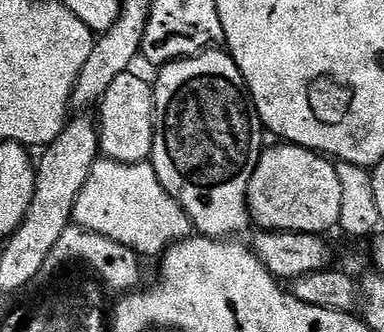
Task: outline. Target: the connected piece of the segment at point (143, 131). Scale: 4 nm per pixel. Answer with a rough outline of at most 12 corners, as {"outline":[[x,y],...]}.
{"outline":[[129,71],[98,102],[100,153],[148,161],[156,98]]}

